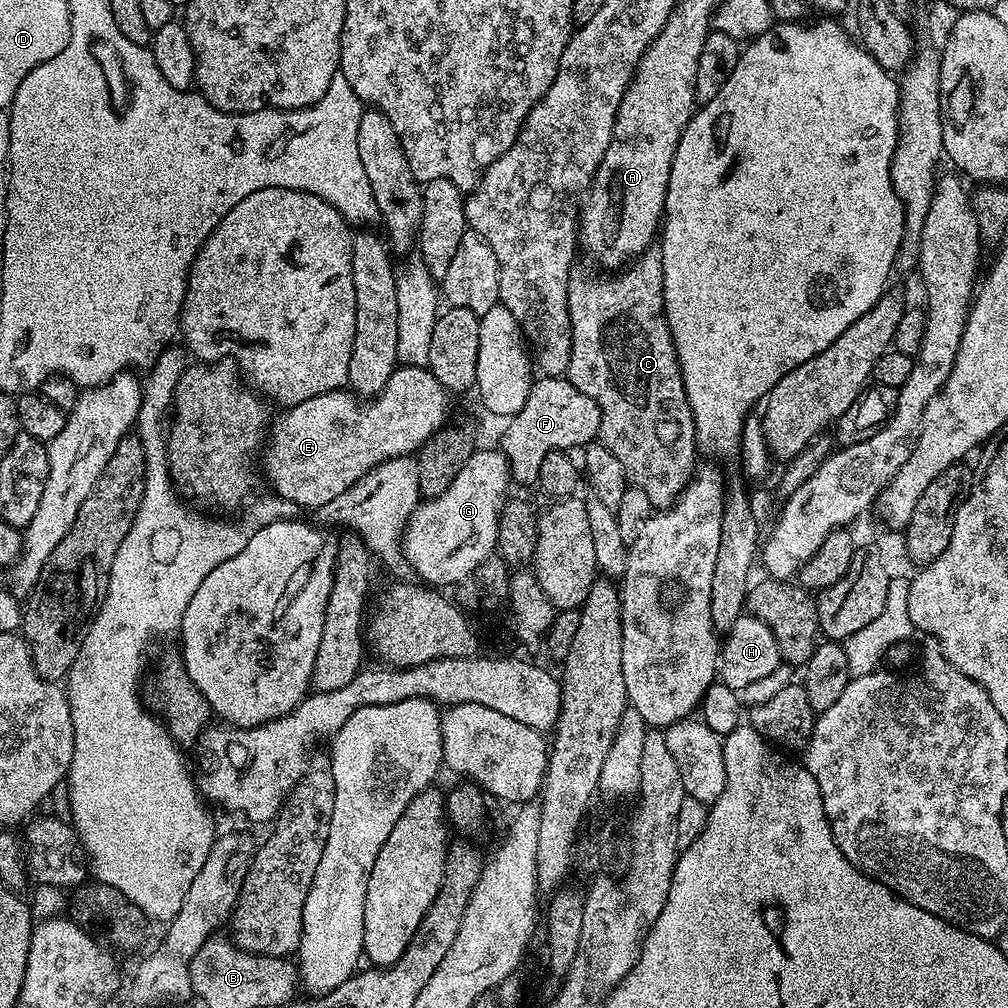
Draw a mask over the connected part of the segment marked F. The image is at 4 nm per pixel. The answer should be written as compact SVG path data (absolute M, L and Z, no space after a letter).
M541 375L529 390L525 405L510 417L500 436L499 451L508 459L511 479L535 485L540 478L542 458L551 452L583 449L600 435L600 411L596 400L575 388L567 378Z

